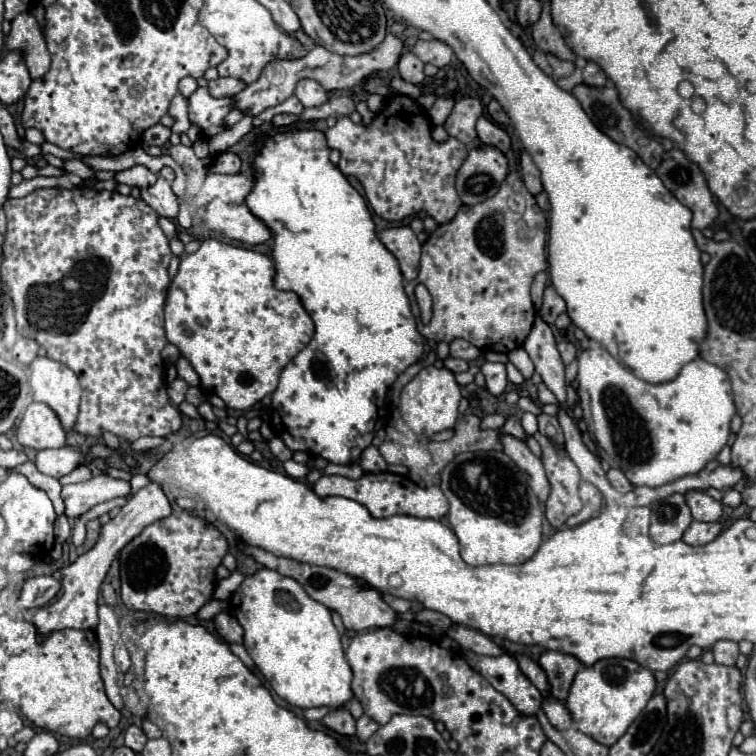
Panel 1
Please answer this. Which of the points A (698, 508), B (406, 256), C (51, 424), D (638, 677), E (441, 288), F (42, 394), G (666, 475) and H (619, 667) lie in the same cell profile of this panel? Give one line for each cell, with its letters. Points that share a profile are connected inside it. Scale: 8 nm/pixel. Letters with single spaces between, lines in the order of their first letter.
A
B
C
D H
E
F
G

